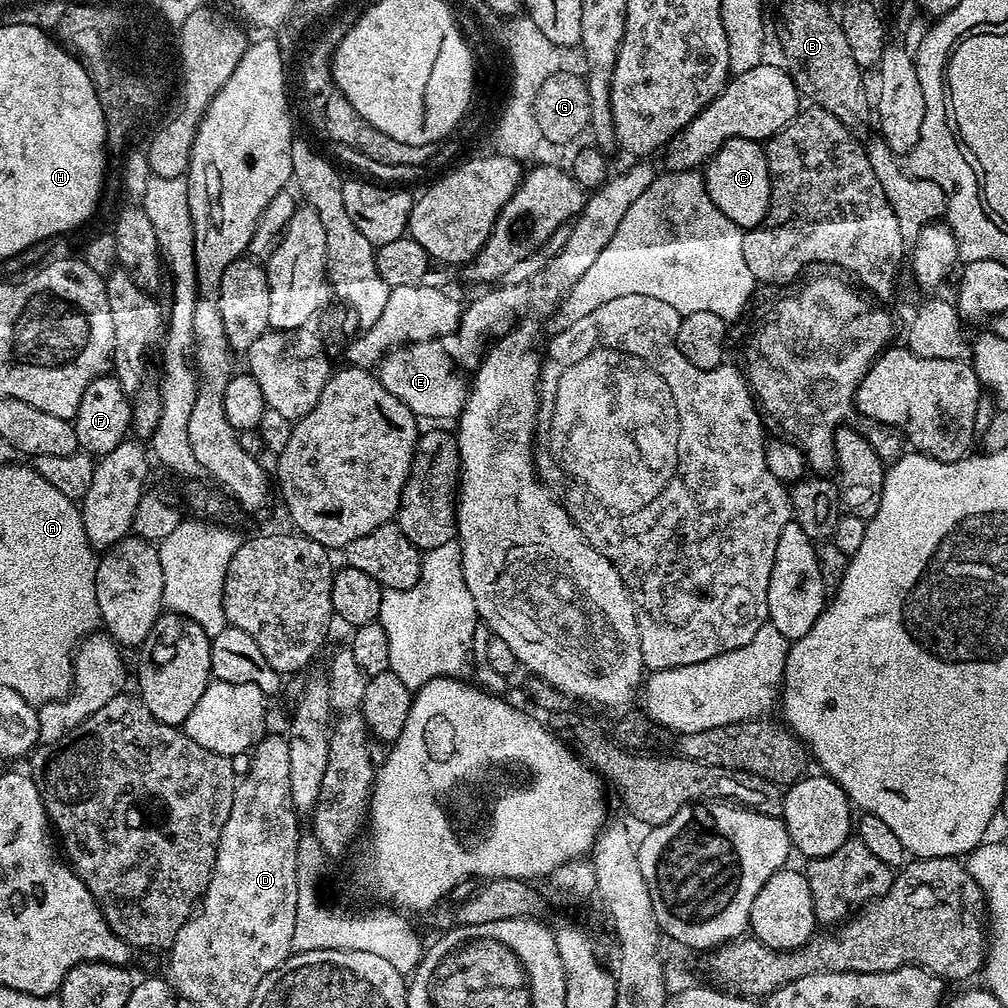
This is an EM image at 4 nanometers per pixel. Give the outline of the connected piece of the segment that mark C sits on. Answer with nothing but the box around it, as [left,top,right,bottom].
[702,138,770,228]

